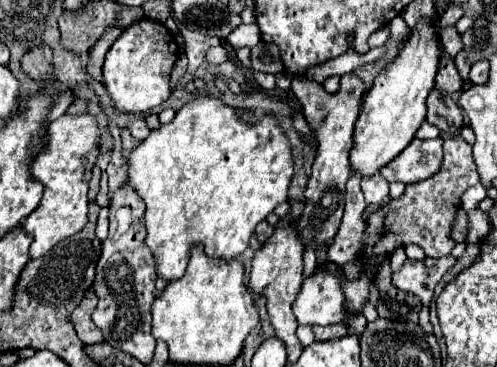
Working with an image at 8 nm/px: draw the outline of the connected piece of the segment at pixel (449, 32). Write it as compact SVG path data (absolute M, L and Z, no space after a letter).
M455 26L443 28L441 40L443 40L445 52L447 52L451 58L455 58L455 56L461 52L461 34L455 30Z

